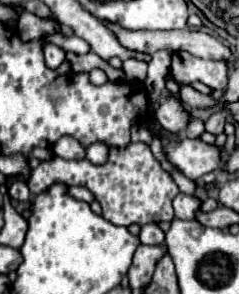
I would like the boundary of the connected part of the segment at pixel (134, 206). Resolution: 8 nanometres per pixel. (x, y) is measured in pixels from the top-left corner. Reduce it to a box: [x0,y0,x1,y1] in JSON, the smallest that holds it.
[26,143,178,227]

